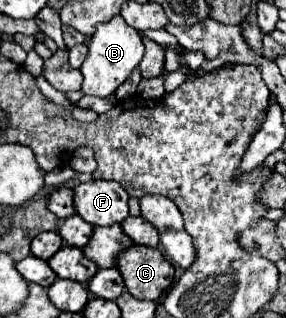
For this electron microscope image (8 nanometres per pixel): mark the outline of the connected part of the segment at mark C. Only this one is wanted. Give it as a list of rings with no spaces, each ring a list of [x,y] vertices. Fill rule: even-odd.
[[[135,245],[123,251],[117,269],[125,279],[125,289],[137,299],[157,301],[175,281],[175,267],[163,259],[159,249],[145,245]]]

